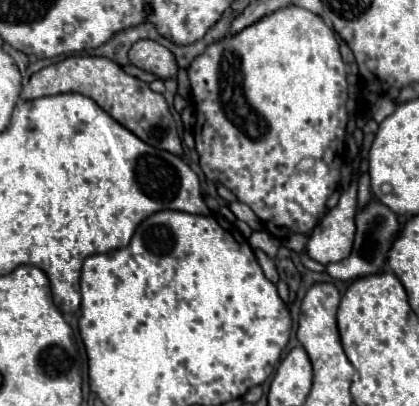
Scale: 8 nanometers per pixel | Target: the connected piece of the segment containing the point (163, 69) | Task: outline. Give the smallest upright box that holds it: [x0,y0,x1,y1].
[128,41,178,79]

